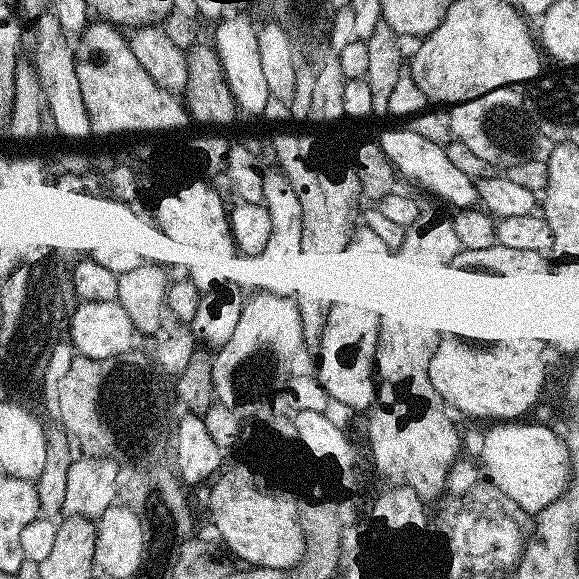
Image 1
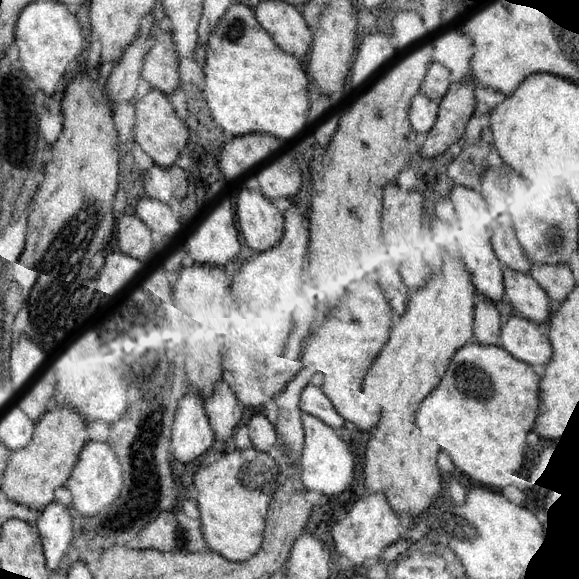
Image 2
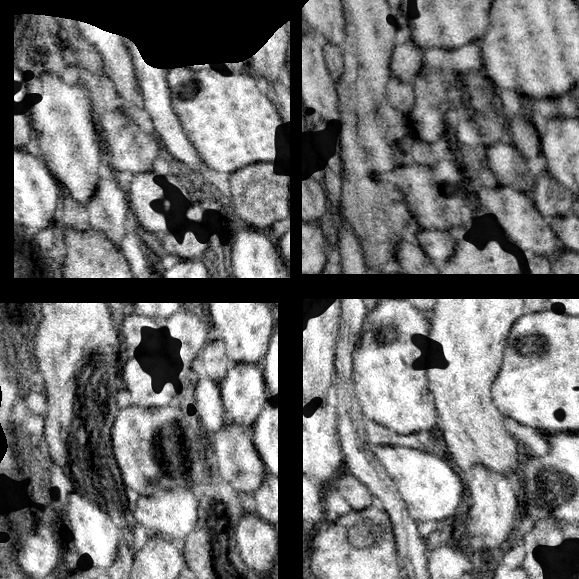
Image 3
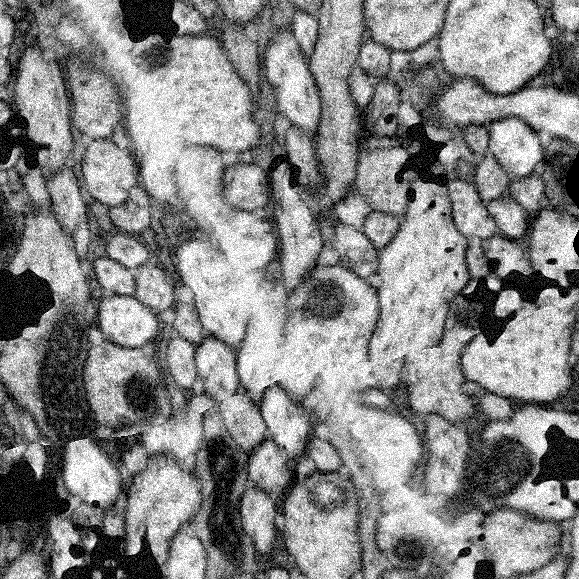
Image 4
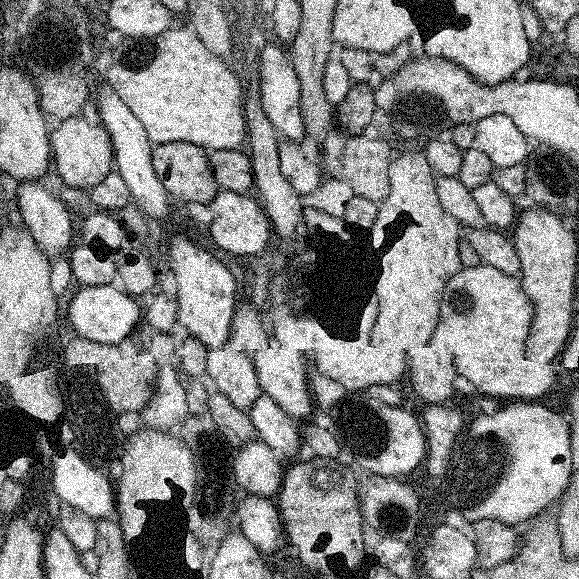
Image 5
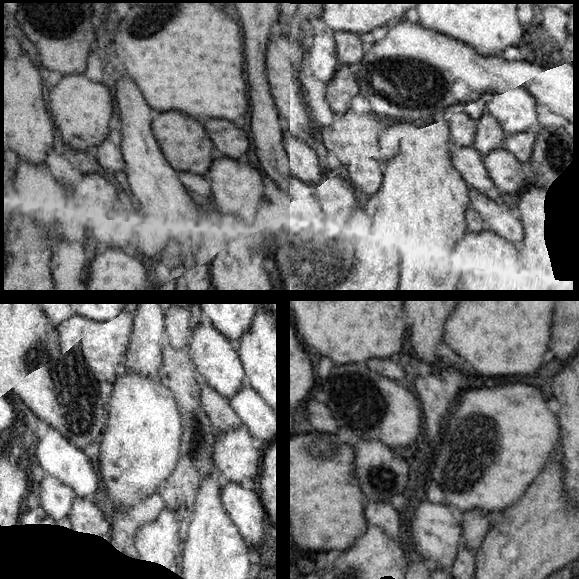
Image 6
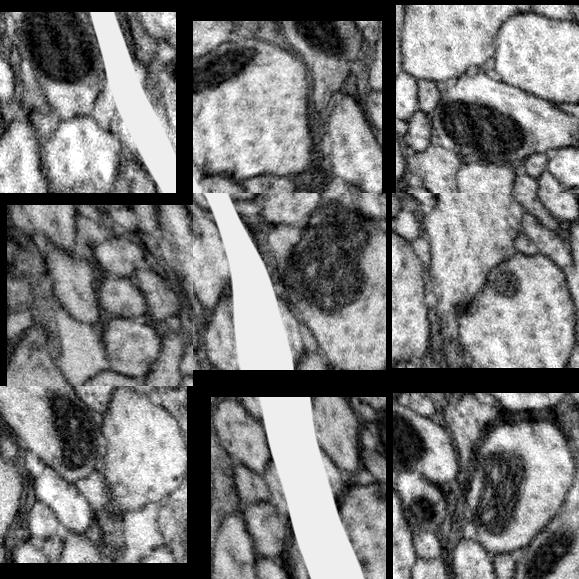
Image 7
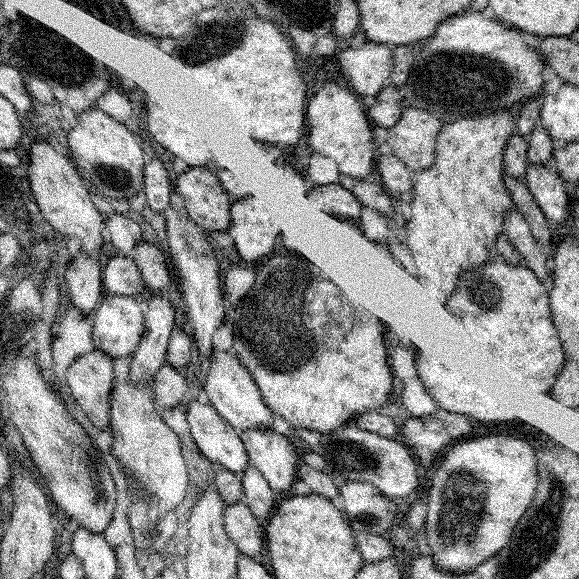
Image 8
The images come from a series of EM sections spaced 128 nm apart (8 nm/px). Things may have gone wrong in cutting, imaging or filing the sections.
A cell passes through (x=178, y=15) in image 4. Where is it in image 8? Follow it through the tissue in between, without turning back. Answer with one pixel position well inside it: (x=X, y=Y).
(x=162, y=7)

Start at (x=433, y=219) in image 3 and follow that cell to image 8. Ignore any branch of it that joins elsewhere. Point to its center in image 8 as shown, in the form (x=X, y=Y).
(x=414, y=138)

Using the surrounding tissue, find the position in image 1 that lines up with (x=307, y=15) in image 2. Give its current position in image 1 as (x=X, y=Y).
(x=167, y=28)

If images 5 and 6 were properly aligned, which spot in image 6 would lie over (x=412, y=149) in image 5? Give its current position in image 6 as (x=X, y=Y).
(x=400, y=125)

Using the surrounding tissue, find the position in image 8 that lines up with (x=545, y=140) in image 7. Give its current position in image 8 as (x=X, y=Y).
(x=536, y=83)

